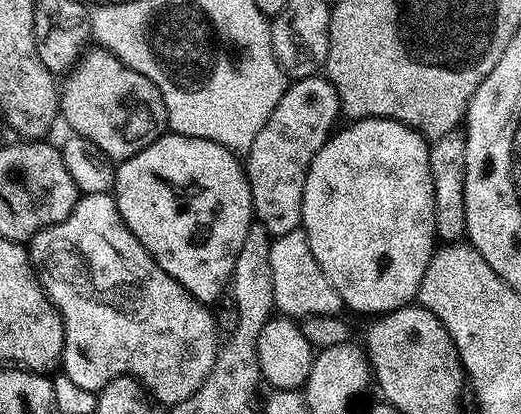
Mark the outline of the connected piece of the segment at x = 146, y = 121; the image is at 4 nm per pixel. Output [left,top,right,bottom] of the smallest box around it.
[60,48,167,160]

